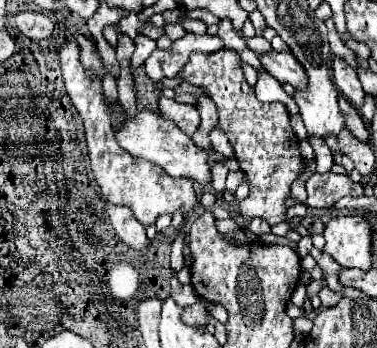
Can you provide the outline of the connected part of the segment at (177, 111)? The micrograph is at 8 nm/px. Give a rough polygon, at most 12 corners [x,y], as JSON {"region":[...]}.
{"region":[[161,94],[161,114],[179,130],[193,136],[199,110]]}

